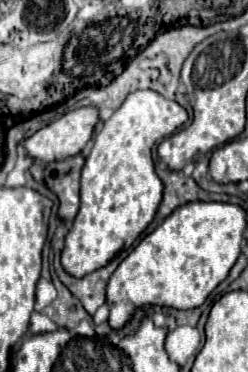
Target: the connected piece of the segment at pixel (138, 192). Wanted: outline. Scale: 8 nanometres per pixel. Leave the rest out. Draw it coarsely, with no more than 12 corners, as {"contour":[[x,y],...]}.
{"contour":[[128,94],[82,168],[62,266],[80,278],[130,248],[164,184],[152,146],[188,112]]}

